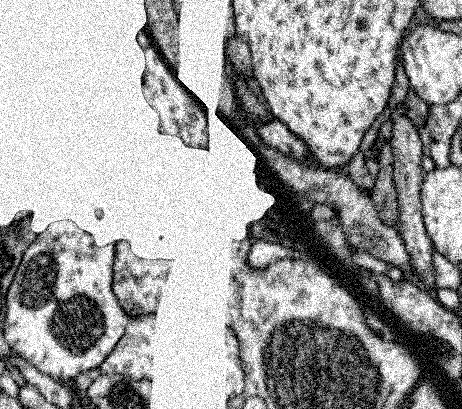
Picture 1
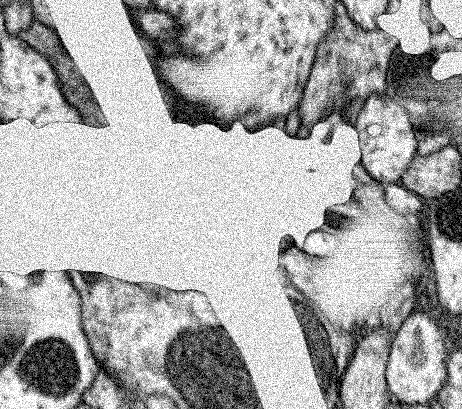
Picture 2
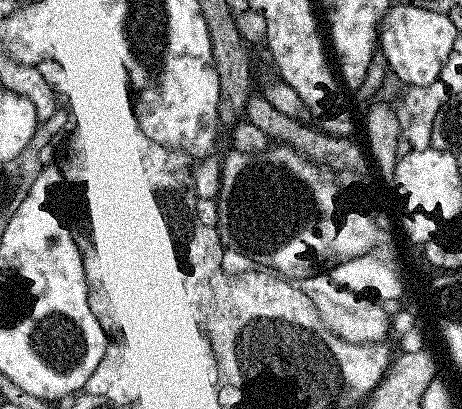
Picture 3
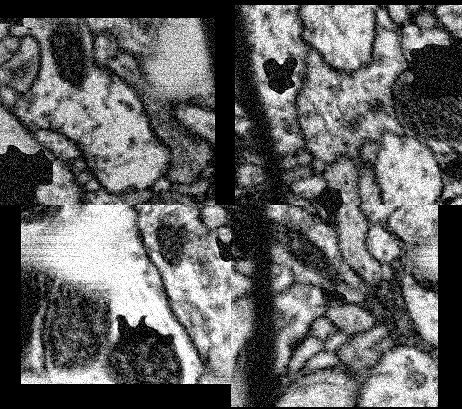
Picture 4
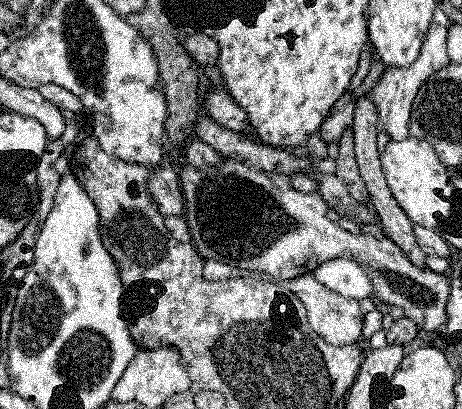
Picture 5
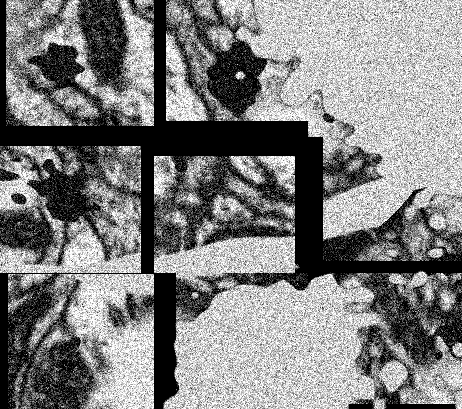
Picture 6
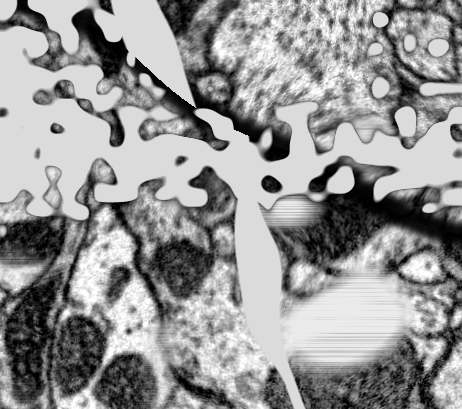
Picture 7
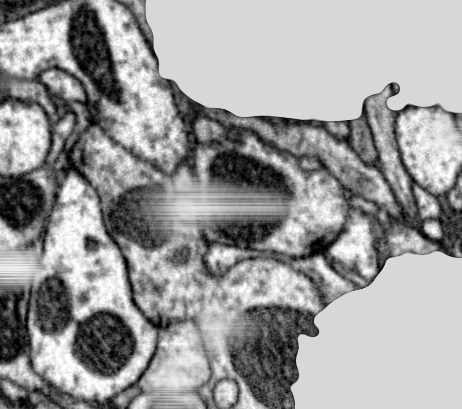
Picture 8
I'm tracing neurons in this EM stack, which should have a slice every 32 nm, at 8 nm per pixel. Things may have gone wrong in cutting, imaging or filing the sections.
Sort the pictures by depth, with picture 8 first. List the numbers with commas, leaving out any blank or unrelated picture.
8, 1, 3, 5, 6, 7, 2, 4

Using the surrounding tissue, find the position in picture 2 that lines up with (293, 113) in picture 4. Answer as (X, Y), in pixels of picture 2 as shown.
(311, 56)

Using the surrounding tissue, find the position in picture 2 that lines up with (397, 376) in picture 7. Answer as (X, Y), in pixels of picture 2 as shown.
(321, 366)

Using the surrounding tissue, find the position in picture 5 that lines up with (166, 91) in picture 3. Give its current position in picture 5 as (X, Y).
(115, 113)

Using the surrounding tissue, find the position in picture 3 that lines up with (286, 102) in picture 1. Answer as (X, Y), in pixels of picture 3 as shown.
(299, 67)

